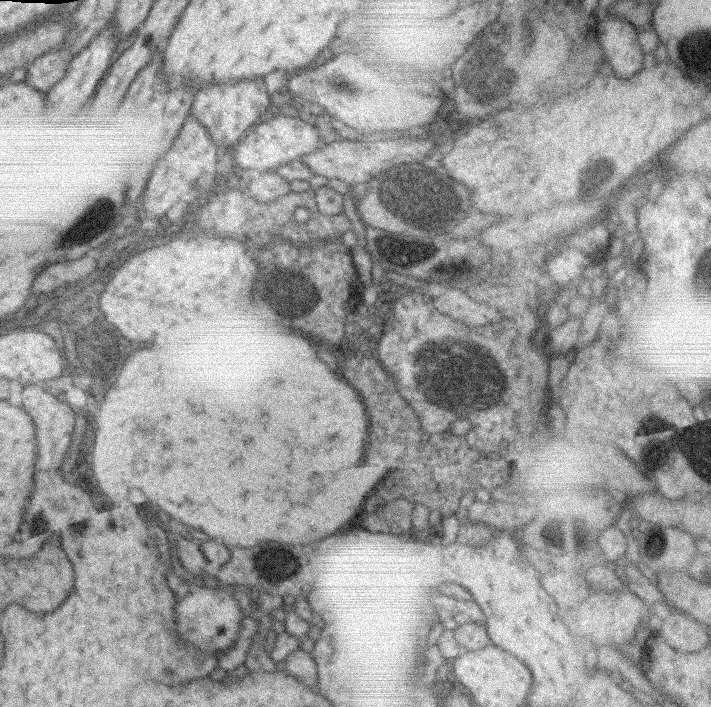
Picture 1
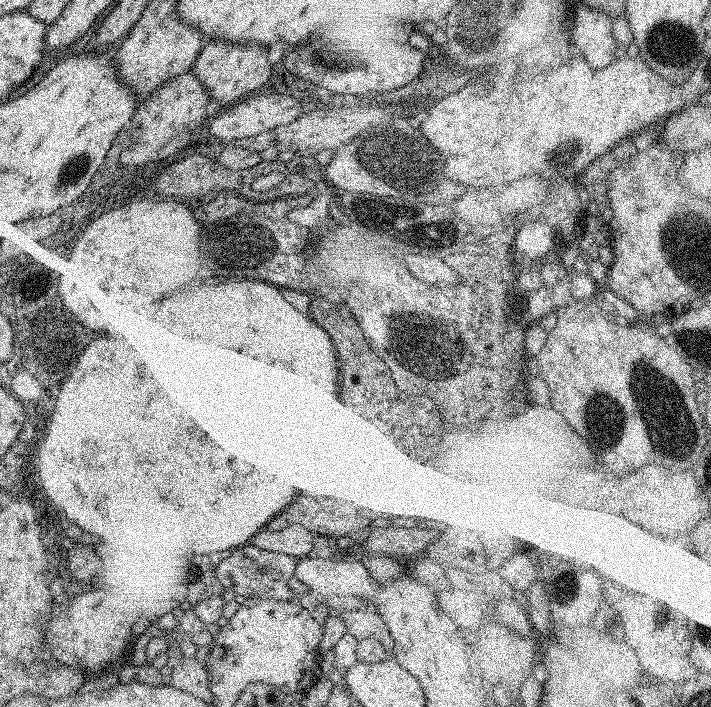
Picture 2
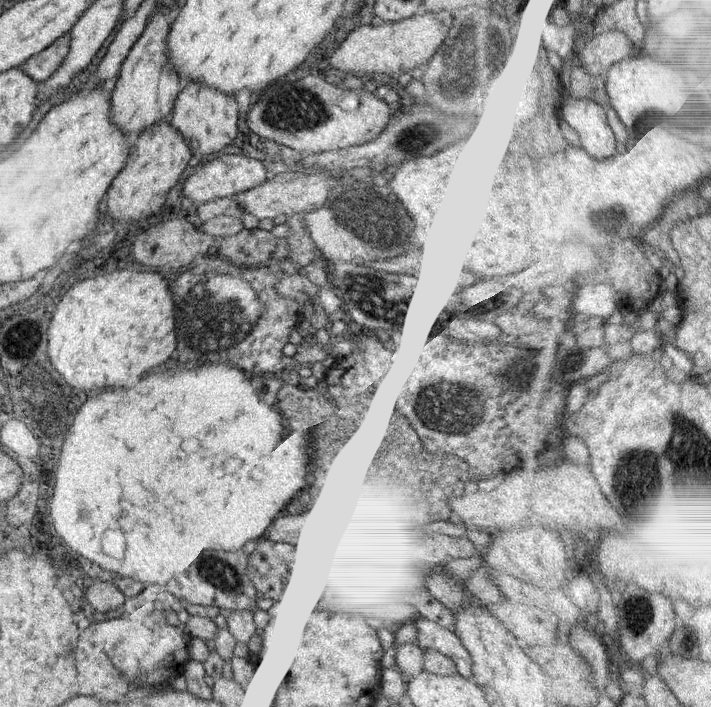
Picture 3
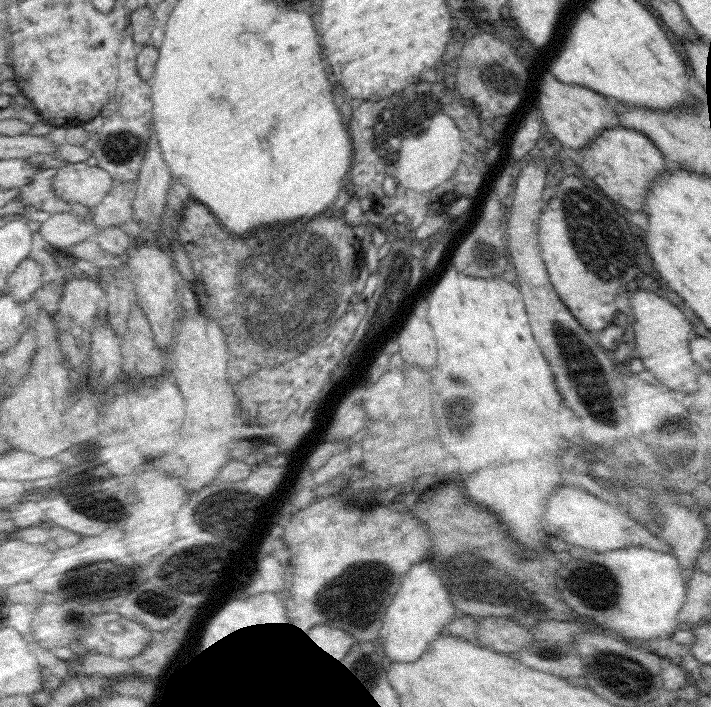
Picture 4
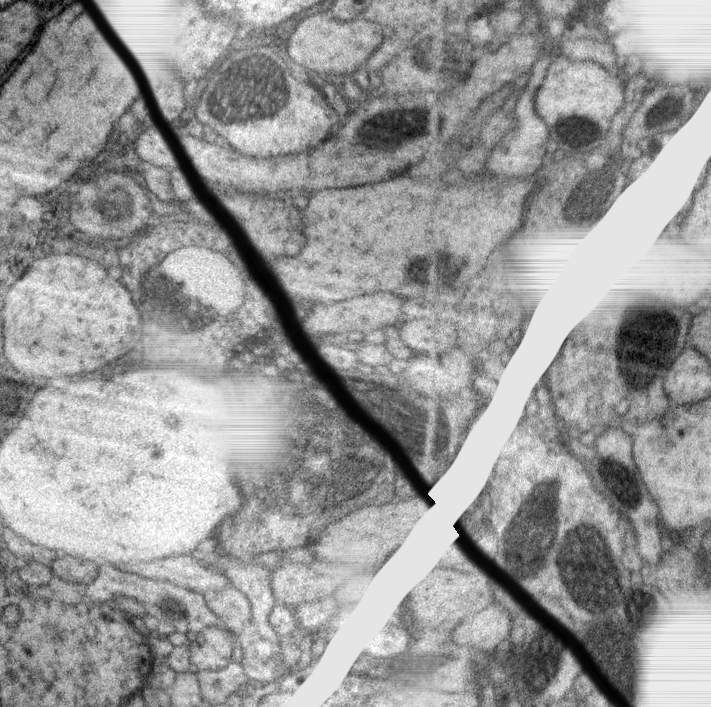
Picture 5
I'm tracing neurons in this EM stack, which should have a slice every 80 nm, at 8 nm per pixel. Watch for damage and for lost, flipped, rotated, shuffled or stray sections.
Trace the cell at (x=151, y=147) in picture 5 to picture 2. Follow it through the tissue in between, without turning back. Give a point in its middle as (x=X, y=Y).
(x=261, y=114)

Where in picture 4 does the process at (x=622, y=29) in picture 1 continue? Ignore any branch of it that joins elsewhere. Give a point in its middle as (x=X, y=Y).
(x=587, y=524)

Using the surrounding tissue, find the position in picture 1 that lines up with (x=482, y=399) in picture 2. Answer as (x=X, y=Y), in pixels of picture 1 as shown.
(x=512, y=429)

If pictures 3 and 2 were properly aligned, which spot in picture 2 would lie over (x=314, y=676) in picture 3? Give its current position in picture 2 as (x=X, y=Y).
(x=258, y=657)

